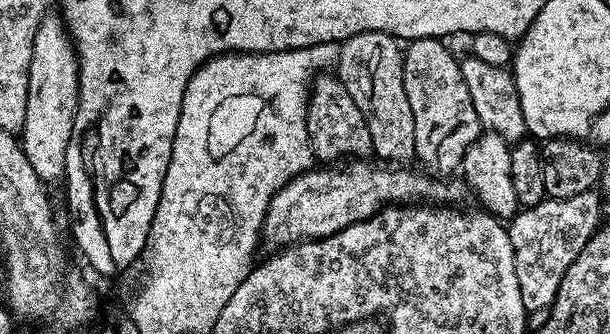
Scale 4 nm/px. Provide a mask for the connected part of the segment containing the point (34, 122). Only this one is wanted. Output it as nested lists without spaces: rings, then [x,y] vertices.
[[[45,16],[34,36],[34,56],[30,60],[30,80],[26,96],[26,120],[18,139],[26,159],[45,184],[61,181],[66,172],[66,148],[74,132],[74,116],[80,99],[80,61],[76,59],[63,17]]]

